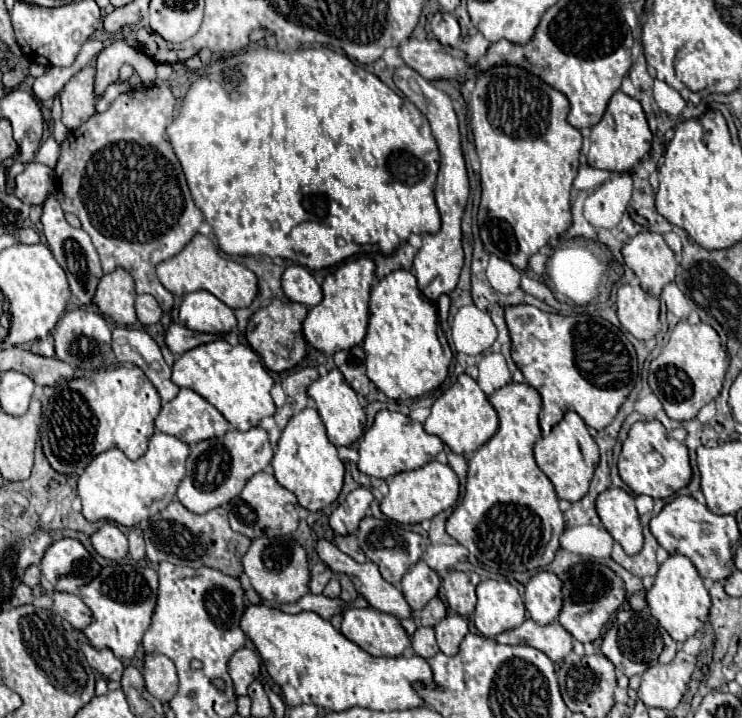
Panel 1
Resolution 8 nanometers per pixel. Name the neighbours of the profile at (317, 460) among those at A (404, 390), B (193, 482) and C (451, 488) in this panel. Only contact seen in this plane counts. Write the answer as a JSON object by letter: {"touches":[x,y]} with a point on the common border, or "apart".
{"A":"apart","B":{"touches":[272,457]},"C":"apart"}

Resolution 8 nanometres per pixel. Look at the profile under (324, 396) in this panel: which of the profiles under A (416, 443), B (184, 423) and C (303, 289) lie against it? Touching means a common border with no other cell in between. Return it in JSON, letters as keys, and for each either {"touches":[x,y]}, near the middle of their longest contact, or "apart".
{"A":{"touches":[360,437]},"B":"apart","C":"apart"}

